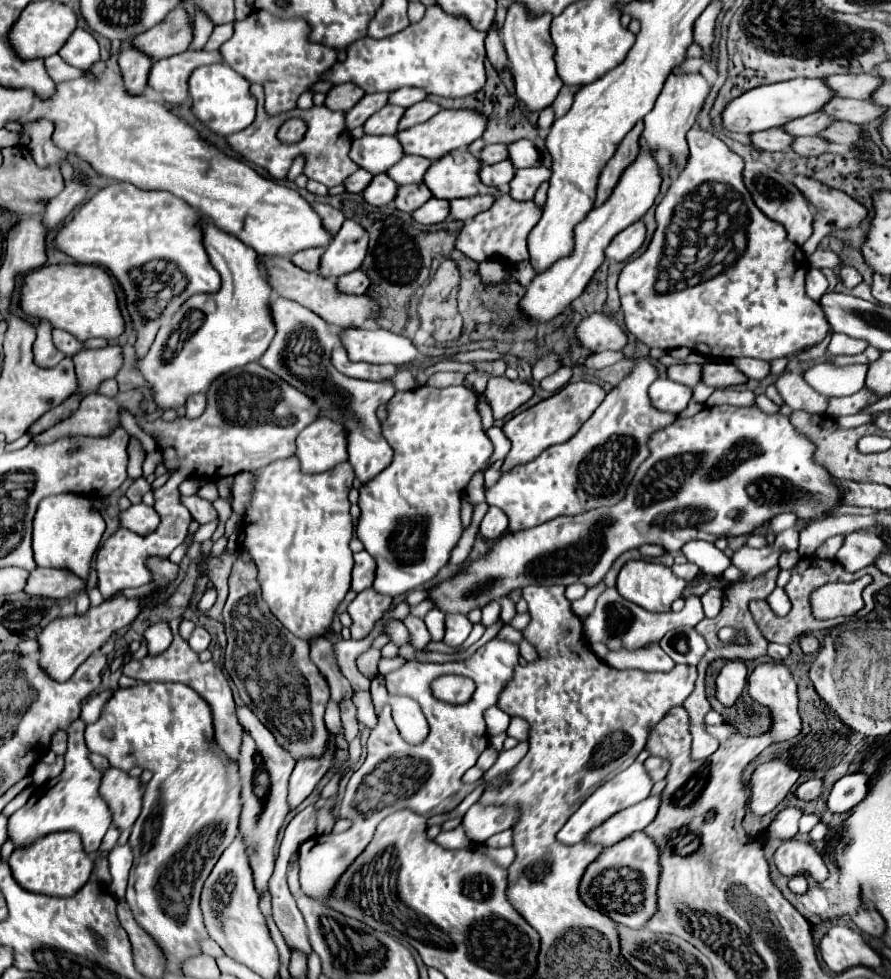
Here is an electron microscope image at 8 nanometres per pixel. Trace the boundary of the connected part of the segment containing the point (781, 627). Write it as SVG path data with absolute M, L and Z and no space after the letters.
M802 557L794 567L796 567L796 569L792 571L792 577L790 577L790 581L788 581L788 585L786 585L786 593L788 593L788 597L790 597L790 601L792 601L792 611L790 611L786 617L776 616L773 611L769 609L766 600L750 601L750 611L752 611L752 615L754 615L754 619L756 619L758 627L760 627L760 631L762 631L764 637L766 637L768 641L772 641L772 643L790 645L790 643L794 643L794 641L796 641L800 635L804 635L804 633L822 631L822 629L832 629L832 627L836 627L836 625L848 621L848 617L844 617L844 619L816 619L816 617L812 615L812 611L810 611L810 595L812 595L812 591L808 591L808 557Z

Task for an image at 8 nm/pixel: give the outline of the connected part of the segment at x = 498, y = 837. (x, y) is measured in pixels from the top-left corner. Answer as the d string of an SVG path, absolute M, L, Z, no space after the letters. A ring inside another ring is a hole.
M508 829L508 831L492 835L490 839L486 839L486 845L488 847L508 847L508 845L512 845L512 831Z

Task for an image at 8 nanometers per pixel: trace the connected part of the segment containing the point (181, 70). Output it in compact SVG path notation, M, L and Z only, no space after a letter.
M186 51L152 63L148 85L158 91L166 107L180 107L182 97L188 97L188 77L200 65L222 61L218 51Z

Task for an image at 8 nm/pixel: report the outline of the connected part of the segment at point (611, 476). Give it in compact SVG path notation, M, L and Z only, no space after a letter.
M648 357L634 359L634 367L628 377L624 377L598 405L598 409L592 413L592 417L580 427L580 431L562 445L548 447L538 459L512 469L510 473L502 475L498 483L486 491L486 503L500 507L508 519L510 519L510 531L530 529L540 523L546 523L560 515L578 515L590 509L598 507L612 507L620 503L620 499L626 495L626 489L642 461L648 457L648 439L654 431L664 429L666 425L674 423L676 415L656 411L648 399L648 385L652 385L658 379L658 369L650 363Z

